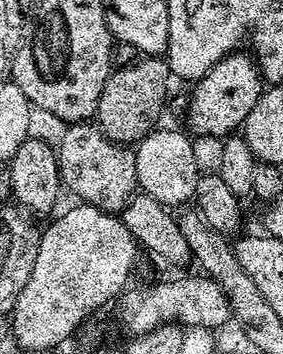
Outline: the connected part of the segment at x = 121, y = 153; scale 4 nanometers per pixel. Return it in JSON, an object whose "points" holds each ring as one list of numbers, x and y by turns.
{"points":[[94,122,72,123,57,142,59,178,62,186,76,195,80,204,96,206,107,212,119,213,126,207,139,186,137,161,130,146,114,143]]}

